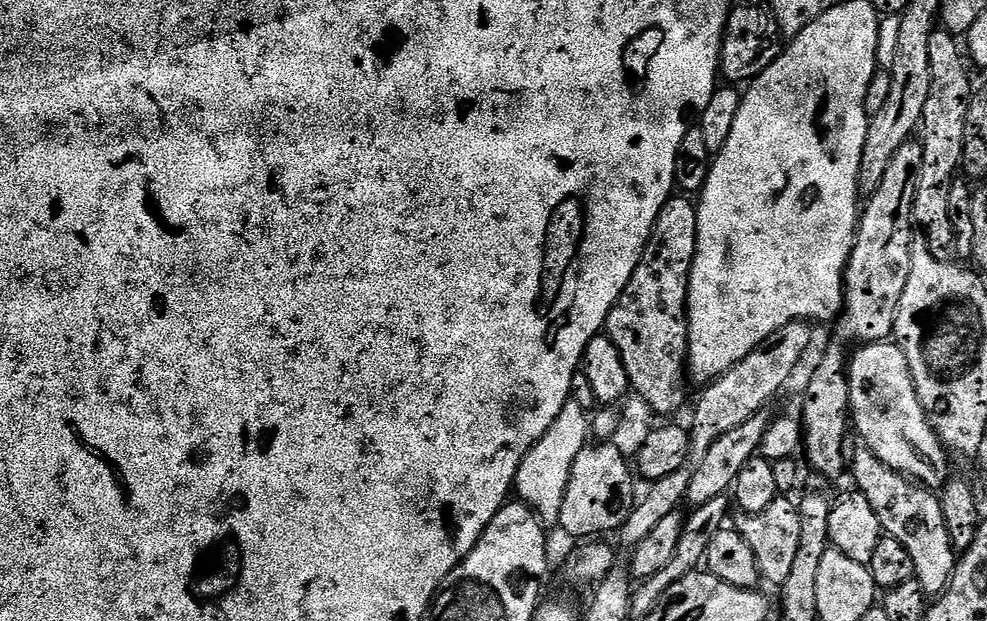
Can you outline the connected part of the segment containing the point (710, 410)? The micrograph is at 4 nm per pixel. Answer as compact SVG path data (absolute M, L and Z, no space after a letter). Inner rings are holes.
M795 320L770 334L761 344L742 362L738 362L726 374L719 376L703 389L700 401L692 412L692 424L690 423L690 439L692 441L692 453L688 455L688 464L695 466L706 458L706 450L722 438L722 434L730 434L730 430L738 430L754 414L765 411L768 403L783 390L788 384L788 379L796 372L796 367L804 360L804 355L812 348L811 323Z

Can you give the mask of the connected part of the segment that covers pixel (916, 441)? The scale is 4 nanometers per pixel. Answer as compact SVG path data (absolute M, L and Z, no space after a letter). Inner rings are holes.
M894 342L866 344L857 347L850 362L850 414L854 428L860 431L863 447L868 448L890 470L923 484L929 490L940 490L949 483L950 453L936 436L926 410L914 390L906 354Z

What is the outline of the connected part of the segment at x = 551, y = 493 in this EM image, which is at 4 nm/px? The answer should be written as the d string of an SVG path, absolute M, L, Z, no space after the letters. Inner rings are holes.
M569 399L562 406L562 414L554 418L554 426L546 430L546 434L522 458L518 466L518 474L514 492L523 503L527 504L536 519L545 526L556 526L562 514L562 498L566 498L566 486L570 482L570 470L574 466L574 458L582 454L582 450L590 440L590 413L582 410L578 402Z

